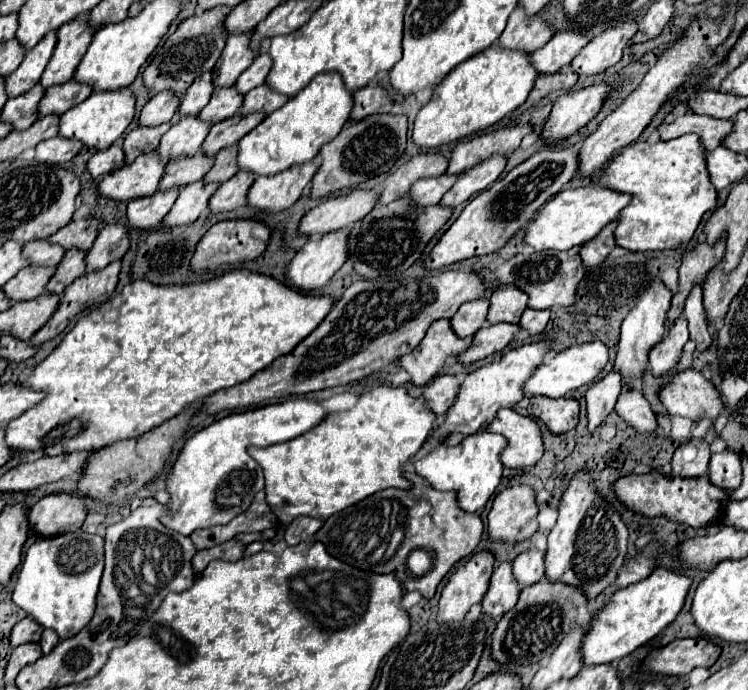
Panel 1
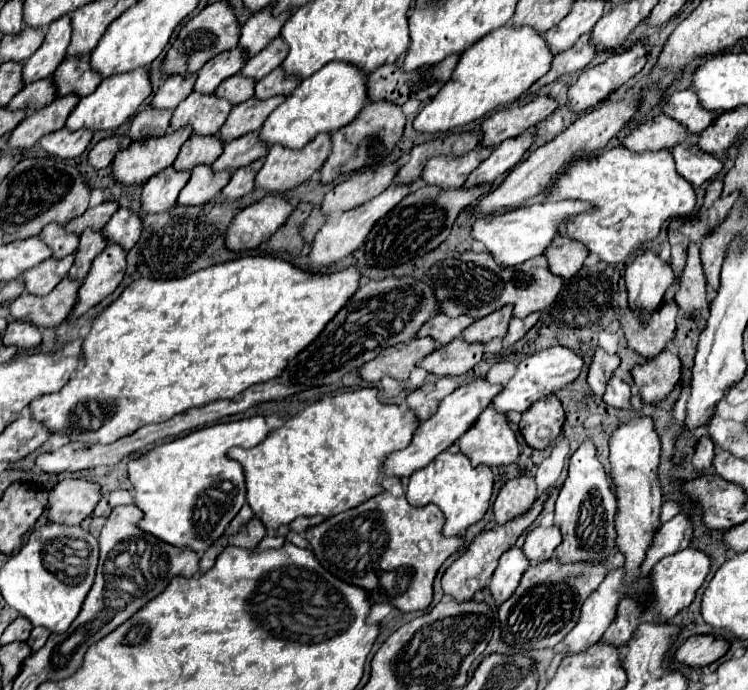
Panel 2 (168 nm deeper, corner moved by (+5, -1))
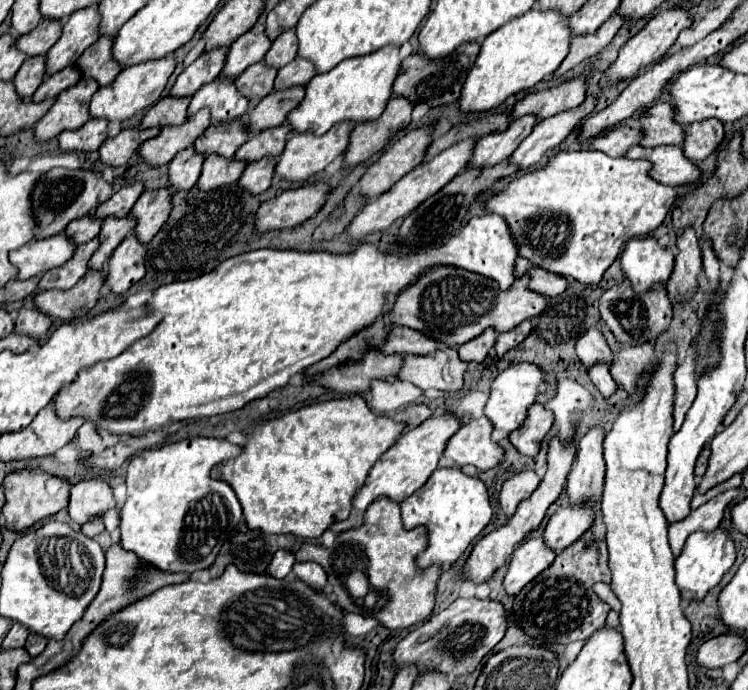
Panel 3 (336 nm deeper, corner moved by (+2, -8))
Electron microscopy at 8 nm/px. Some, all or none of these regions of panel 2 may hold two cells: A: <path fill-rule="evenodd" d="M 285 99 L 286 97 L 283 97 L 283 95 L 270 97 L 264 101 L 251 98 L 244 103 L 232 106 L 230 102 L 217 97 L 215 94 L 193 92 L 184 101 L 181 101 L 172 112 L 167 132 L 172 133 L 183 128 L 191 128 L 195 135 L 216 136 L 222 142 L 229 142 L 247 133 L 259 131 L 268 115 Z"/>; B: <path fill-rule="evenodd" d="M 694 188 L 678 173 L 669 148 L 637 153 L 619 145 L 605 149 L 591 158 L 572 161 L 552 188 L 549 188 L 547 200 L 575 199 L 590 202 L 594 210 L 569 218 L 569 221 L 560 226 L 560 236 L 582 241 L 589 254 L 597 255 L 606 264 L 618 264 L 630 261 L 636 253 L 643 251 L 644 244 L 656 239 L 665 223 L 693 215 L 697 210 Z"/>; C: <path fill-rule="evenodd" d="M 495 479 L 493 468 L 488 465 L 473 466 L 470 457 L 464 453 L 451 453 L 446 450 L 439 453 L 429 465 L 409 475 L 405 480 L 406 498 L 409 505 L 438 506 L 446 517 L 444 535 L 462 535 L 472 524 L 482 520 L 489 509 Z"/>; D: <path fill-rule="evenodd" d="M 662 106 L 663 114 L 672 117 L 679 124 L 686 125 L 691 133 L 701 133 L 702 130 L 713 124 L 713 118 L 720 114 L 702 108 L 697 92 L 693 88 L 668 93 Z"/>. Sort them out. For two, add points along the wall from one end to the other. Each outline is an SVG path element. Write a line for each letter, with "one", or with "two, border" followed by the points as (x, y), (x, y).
A: two, border (233, 106), (225, 121), (215, 132), (215, 135)
B: one
C: one
D: one

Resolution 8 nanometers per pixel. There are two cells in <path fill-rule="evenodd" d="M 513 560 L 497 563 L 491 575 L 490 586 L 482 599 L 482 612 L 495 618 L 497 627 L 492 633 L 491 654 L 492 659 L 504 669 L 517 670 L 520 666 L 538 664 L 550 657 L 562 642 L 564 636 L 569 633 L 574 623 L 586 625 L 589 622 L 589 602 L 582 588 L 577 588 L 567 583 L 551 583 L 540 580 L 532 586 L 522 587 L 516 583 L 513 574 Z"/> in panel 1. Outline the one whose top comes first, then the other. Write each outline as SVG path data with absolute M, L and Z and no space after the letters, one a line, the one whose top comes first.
M513 560L497 563L491 575L490 586L482 599L482 612L495 618L503 617L518 602L522 586L516 583Z
M544 578L532 586L522 587L517 604L497 621L490 656L508 670L547 660L574 623L586 625L589 622L589 602L582 588L572 584L551 583Z

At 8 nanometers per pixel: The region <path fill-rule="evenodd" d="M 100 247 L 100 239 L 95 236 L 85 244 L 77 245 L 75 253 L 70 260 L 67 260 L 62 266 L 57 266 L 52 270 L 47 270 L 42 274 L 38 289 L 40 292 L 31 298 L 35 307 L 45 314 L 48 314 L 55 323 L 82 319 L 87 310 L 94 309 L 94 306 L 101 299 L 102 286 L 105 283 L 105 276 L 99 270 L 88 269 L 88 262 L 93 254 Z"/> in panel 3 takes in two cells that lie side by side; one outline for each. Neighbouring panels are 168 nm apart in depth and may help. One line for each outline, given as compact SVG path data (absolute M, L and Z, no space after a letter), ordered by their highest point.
M98 236L88 240L85 244L77 245L75 253L70 260L67 260L62 266L57 266L42 274L38 289L40 291L51 288L68 289L75 286L85 276L88 271L89 259L93 257L99 247L100 239Z
M88 269L75 286L42 290L33 295L31 300L35 307L48 314L55 323L82 319L87 310L94 309L101 299L105 279L99 270Z

